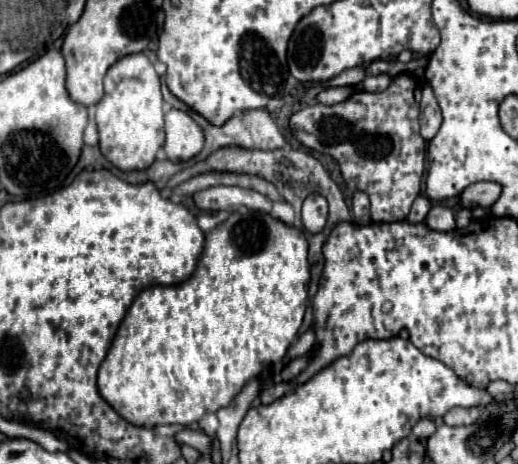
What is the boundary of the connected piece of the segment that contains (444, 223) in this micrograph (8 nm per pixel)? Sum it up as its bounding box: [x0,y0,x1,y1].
[425,205,455,231]

